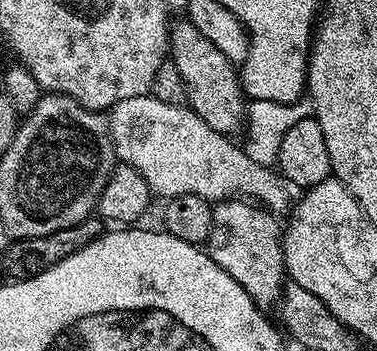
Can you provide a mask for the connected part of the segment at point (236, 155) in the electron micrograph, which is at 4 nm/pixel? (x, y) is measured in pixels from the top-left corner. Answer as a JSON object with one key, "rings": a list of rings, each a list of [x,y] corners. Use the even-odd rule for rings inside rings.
{"rings":[[[148,93],[120,100],[110,109],[107,120],[118,160],[122,164],[135,167],[147,180],[150,192],[156,196],[159,194],[161,198],[168,199],[183,194],[193,194],[210,203],[242,197],[262,203],[275,215],[290,210],[293,201],[289,195],[291,189],[280,172],[255,163],[240,144],[235,145],[230,136],[212,130],[188,106],[163,103]]]}

